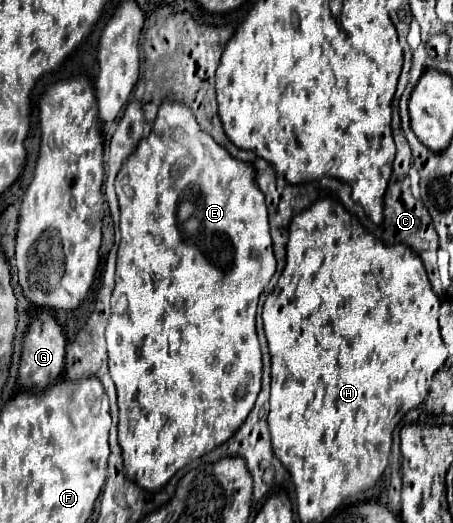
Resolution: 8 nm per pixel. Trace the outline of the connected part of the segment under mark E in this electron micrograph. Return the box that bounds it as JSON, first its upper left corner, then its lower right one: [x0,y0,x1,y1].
[106,98,276,490]

